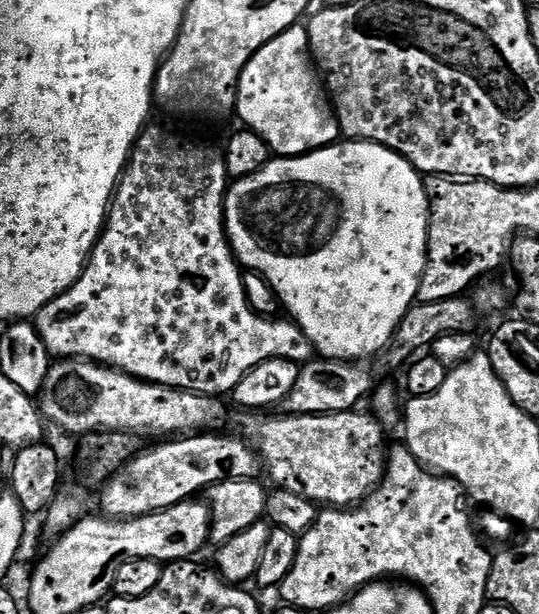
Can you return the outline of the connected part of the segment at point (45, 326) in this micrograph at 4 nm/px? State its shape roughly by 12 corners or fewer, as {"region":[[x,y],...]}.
{"region":[[147,125],[51,359],[226,396],[293,320],[257,314],[221,149]]}

